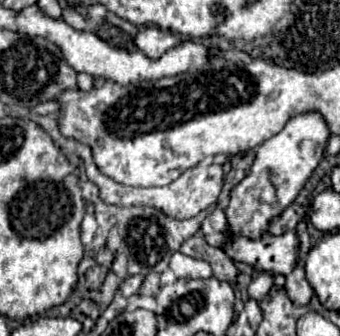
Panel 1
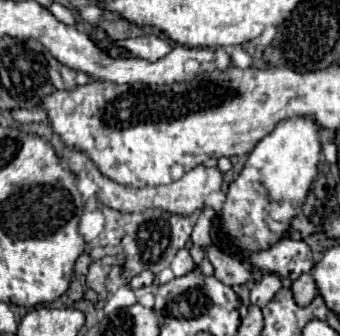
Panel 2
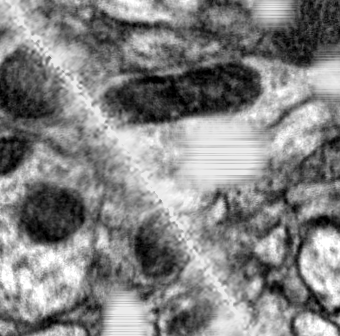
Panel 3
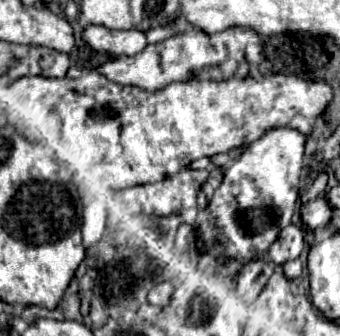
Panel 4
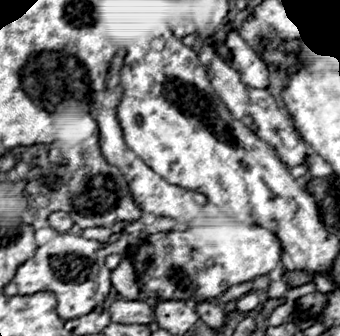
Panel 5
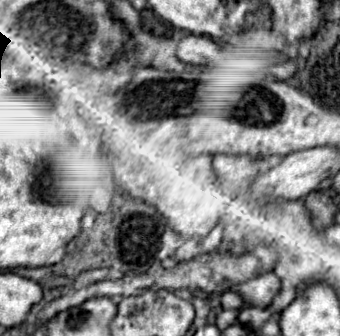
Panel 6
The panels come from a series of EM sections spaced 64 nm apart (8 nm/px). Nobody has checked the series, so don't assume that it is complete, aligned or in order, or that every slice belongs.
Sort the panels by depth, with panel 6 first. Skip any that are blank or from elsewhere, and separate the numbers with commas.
6, 3, 1, 2, 5, 4

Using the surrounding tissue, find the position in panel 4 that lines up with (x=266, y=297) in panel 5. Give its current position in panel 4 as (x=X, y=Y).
(x=329, y=159)

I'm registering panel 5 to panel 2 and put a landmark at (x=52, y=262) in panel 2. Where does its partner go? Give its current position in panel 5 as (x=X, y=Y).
(x=23, y=129)

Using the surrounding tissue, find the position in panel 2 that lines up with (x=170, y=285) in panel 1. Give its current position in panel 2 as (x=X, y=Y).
(x=171, y=283)

